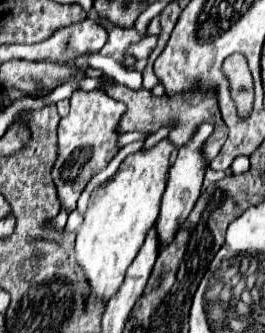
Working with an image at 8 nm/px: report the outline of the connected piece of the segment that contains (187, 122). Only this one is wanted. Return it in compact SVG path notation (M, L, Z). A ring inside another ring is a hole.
M114 84L114 86L110 86L110 88L106 90L106 94L112 96L114 100L124 102L124 104L128 106L128 110L126 110L126 114L122 116L122 122L120 122L120 126L118 126L120 132L130 132L130 130L156 132L156 130L160 130L160 128L164 128L164 126L170 126L168 138L176 144L176 148L182 148L182 144L188 144L188 142L192 140L194 132L198 130L198 126L200 126L204 120L210 122L210 124L214 124L216 132L212 132L212 136L206 140L206 158L204 158L204 160L206 160L208 164L210 164L212 158L220 152L220 148L222 148L222 144L224 144L224 140L226 140L226 136L228 136L228 128L226 128L226 124L222 122L222 118L220 118L220 122L216 120L218 106L216 106L216 102L214 102L214 94L212 94L212 92L206 94L206 96L202 96L202 94L192 94L192 96L180 94L180 96L174 96L174 98L162 96L162 98L158 100L158 98L154 98L154 96L150 94L150 90L146 90L146 88L132 90L132 88L128 88L128 86Z

